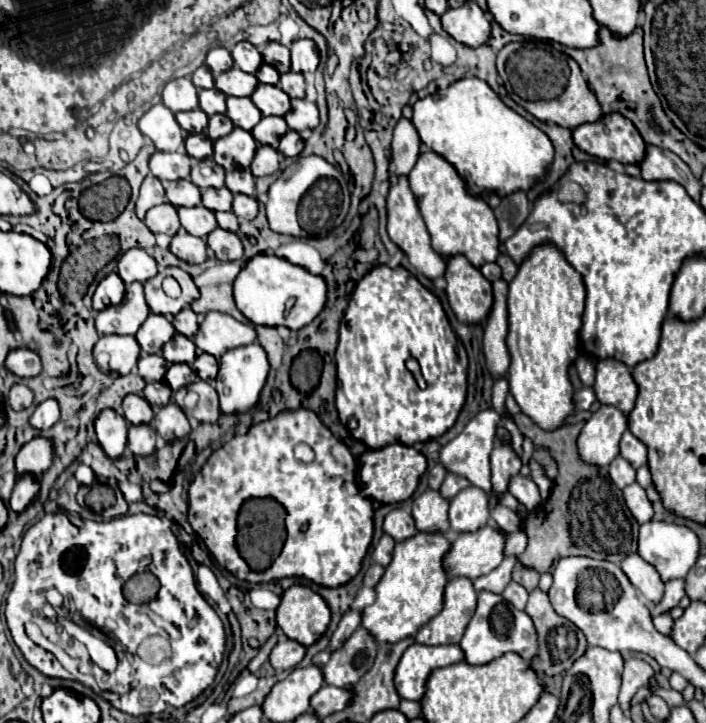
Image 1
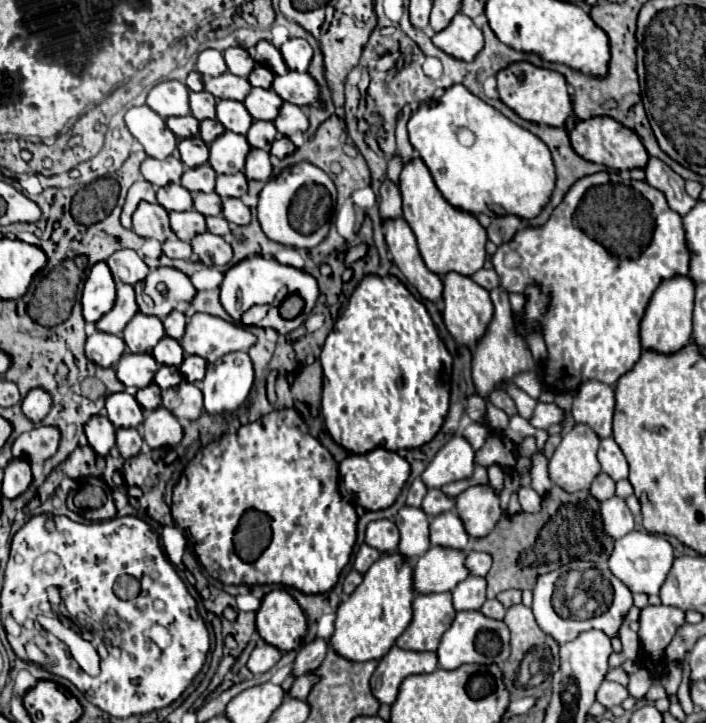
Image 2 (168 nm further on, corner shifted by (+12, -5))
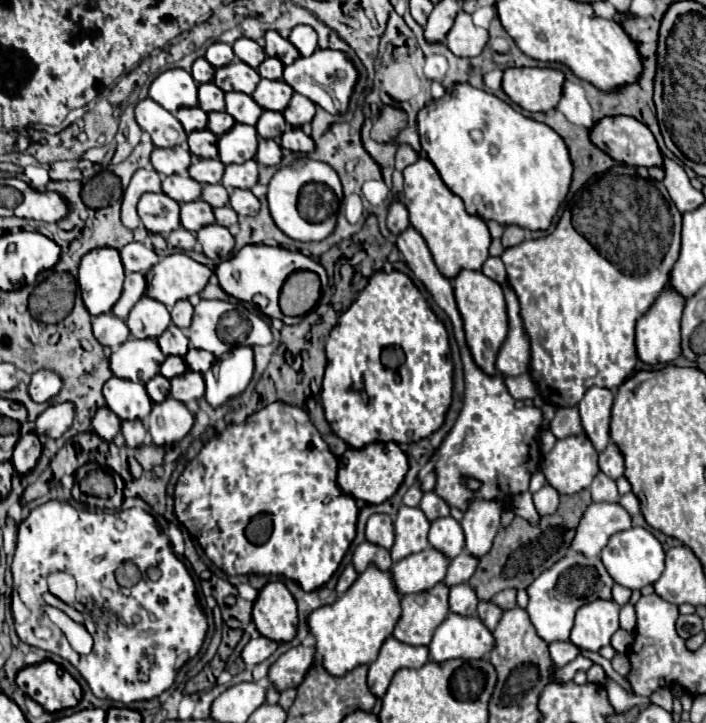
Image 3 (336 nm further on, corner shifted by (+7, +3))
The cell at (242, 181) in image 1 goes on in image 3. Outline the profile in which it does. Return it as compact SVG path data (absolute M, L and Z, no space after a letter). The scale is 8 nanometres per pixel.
M247 160L245 164L229 164L223 174L223 186L227 190L235 188L253 188L259 178L259 164L257 160Z

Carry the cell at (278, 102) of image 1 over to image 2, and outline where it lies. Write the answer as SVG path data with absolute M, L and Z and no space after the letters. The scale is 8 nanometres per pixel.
M252 88L244 100L244 106L254 120L274 120L280 112L282 102L284 100L274 90Z

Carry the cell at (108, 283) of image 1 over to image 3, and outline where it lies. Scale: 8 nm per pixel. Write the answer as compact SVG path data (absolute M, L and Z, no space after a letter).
M95 248L85 254L79 266L77 284L89 314L111 312L123 290L123 264L119 250Z

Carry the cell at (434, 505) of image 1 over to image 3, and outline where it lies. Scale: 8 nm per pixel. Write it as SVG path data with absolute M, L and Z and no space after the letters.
M401 506L393 526L395 526L395 544L389 550L393 562L399 562L401 558L421 552L429 546L427 542L429 520L419 508Z

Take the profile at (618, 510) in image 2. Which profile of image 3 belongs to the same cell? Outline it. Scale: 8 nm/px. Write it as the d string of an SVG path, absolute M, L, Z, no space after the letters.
M595 502L585 510L585 516L581 516L569 548L583 556L597 556L613 534L627 528L631 528L631 516L619 504Z

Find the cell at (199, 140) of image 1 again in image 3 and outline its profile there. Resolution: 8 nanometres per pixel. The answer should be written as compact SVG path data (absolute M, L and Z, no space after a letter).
M197 130L189 134L189 150L199 158L217 158L217 136L209 130Z

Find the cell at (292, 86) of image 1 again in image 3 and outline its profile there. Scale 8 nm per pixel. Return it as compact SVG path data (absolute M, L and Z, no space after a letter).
M317 48L311 56L299 56L291 66L285 66L283 80L299 94L307 96L317 106L325 108L329 114L345 114L349 110L349 100L357 86L359 72L355 64L341 50Z

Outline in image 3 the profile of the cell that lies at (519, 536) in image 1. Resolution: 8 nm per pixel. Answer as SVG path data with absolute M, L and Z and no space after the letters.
M461 552L449 562L449 572L445 574L445 580L443 580L445 586L457 586L467 582L473 576L475 568L477 568L477 558L473 558L467 552Z

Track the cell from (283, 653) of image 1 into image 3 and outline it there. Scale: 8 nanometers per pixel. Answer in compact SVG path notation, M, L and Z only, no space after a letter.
M259 636L259 638L253 638L253 640L247 642L247 646L241 652L241 660L245 664L253 666L253 664L267 660L275 650L277 650L277 642L265 638L265 636Z

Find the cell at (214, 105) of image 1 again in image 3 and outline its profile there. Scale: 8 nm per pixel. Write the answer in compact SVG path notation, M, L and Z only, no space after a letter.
M213 82L199 84L199 108L205 112L215 112L215 110L225 110L225 92L217 88Z

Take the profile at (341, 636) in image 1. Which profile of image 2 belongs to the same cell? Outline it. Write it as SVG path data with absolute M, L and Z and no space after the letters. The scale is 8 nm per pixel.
M316 638L314 642L302 646L302 650L298 652L296 656L296 662L294 662L294 676L302 676L306 672L312 672L316 670L322 662L324 662L324 656L328 652L328 640L326 638Z

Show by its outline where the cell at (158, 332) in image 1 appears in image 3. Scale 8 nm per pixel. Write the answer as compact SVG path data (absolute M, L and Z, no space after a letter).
M143 296L127 318L127 326L135 338L159 338L169 324L169 310L149 296Z

